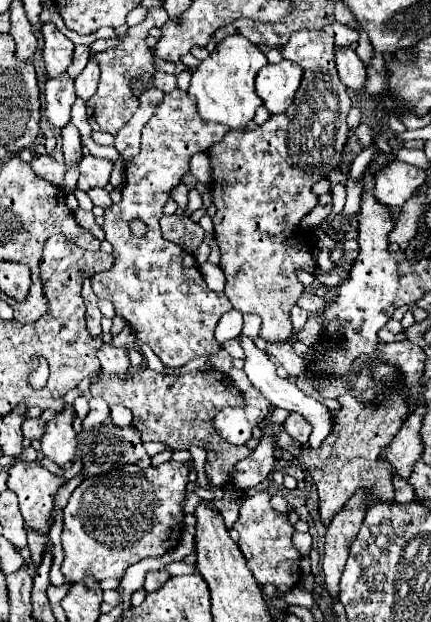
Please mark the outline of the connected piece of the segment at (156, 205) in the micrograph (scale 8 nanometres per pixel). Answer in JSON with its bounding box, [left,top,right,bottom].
[92,89,232,367]

